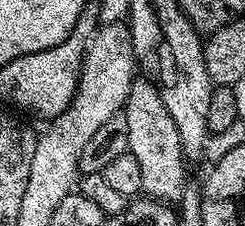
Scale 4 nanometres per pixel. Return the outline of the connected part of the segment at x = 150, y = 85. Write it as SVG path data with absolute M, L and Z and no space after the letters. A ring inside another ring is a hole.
M145 77L135 78L126 99L124 113L127 117L128 154L139 161L143 177L142 192L148 198L160 200L164 204L176 204L187 180L187 160L179 141L179 129L175 129L175 121L171 113L167 113L167 105L163 105L156 83Z

